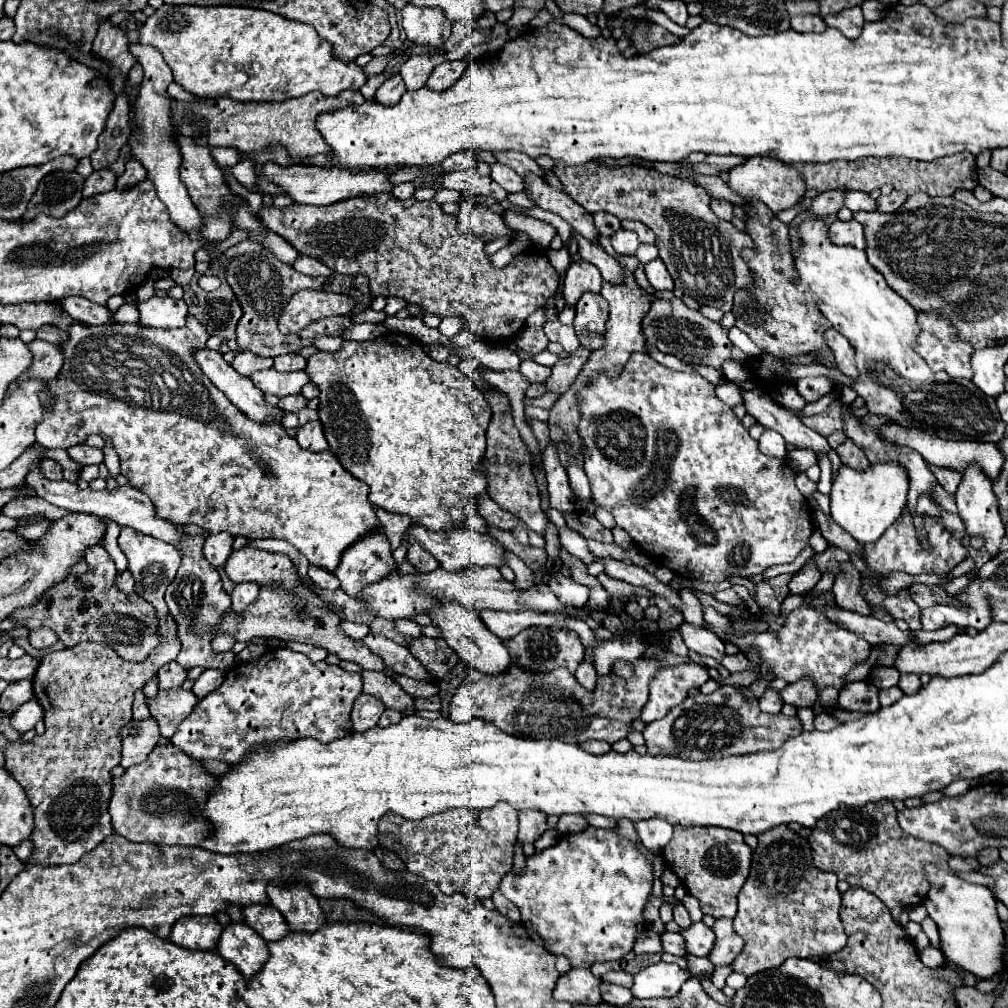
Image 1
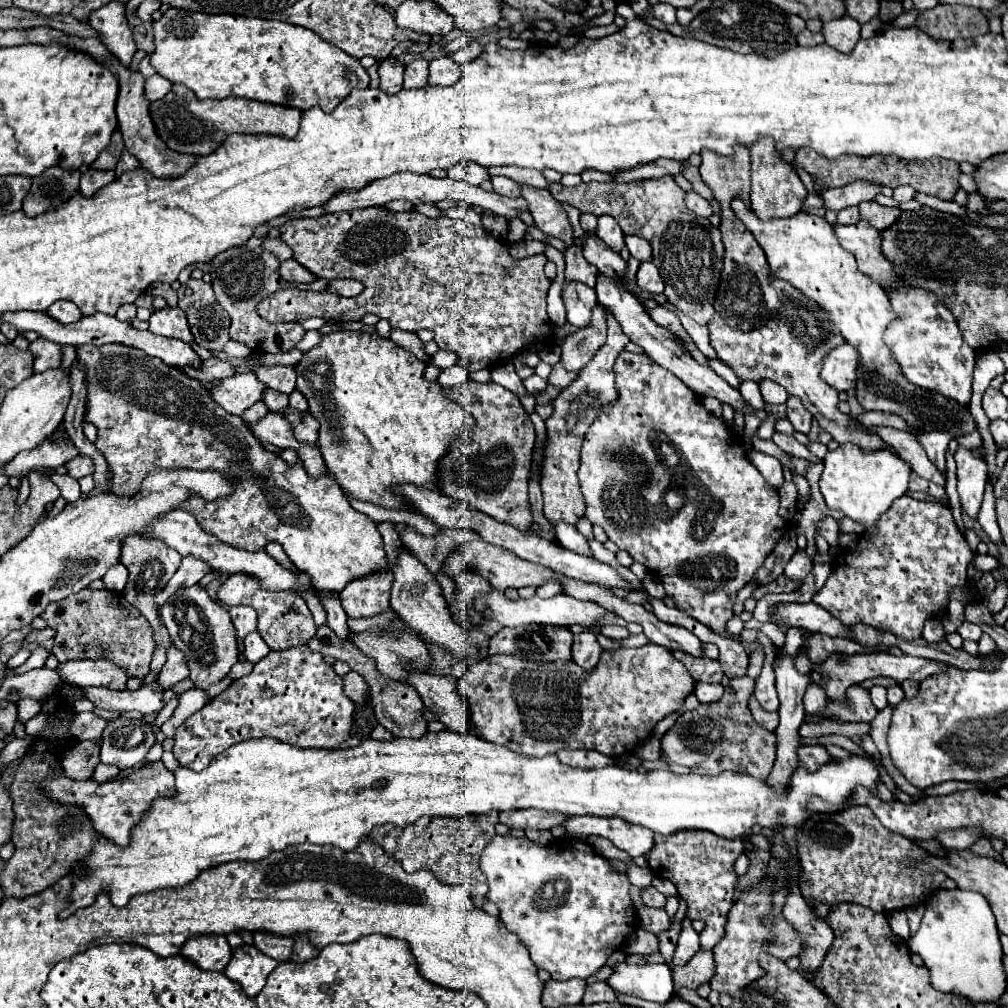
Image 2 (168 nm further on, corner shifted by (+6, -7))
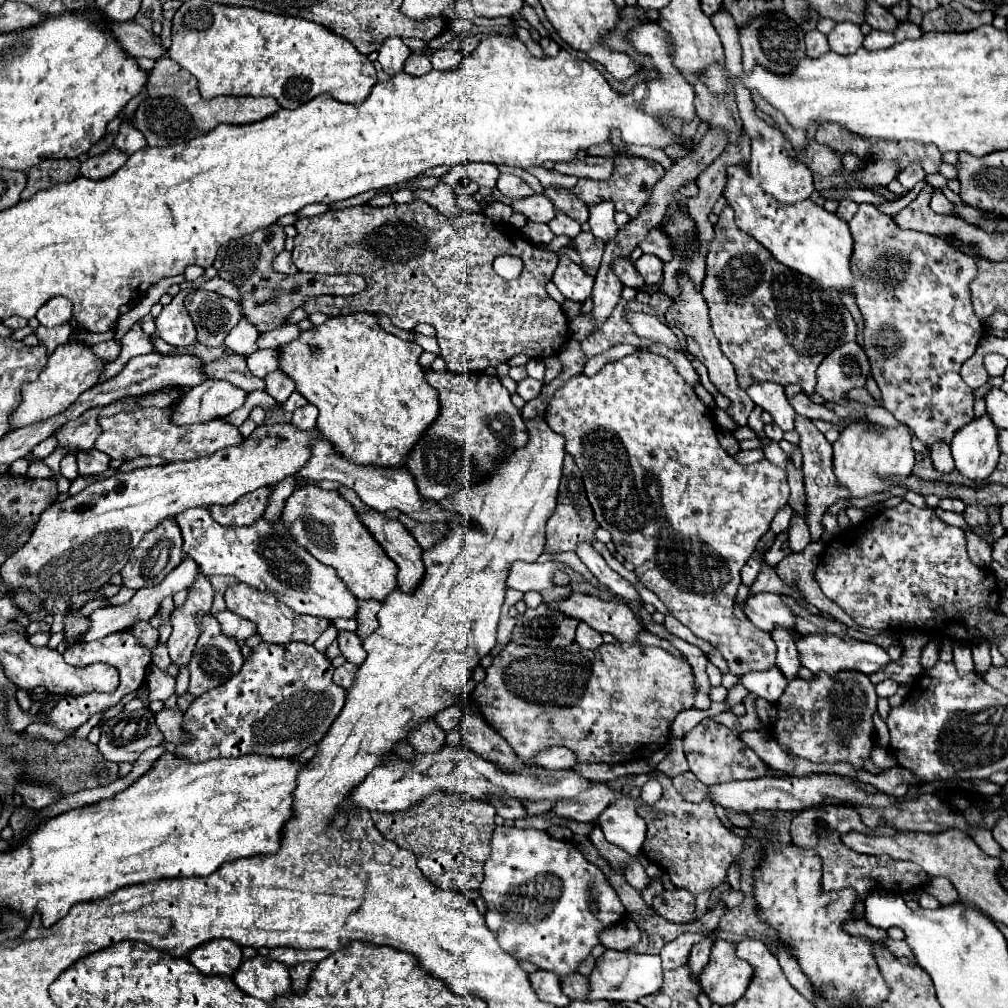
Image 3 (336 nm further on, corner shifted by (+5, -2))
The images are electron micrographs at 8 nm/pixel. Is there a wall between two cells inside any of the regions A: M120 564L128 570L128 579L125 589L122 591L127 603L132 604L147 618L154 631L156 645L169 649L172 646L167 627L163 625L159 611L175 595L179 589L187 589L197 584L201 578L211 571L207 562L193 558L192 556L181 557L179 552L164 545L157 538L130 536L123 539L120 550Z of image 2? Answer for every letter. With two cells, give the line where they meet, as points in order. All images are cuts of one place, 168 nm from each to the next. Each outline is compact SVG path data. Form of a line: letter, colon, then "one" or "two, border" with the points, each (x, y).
A: two, border (182, 557), (174, 573), (153, 598), (155, 609), (158, 612)

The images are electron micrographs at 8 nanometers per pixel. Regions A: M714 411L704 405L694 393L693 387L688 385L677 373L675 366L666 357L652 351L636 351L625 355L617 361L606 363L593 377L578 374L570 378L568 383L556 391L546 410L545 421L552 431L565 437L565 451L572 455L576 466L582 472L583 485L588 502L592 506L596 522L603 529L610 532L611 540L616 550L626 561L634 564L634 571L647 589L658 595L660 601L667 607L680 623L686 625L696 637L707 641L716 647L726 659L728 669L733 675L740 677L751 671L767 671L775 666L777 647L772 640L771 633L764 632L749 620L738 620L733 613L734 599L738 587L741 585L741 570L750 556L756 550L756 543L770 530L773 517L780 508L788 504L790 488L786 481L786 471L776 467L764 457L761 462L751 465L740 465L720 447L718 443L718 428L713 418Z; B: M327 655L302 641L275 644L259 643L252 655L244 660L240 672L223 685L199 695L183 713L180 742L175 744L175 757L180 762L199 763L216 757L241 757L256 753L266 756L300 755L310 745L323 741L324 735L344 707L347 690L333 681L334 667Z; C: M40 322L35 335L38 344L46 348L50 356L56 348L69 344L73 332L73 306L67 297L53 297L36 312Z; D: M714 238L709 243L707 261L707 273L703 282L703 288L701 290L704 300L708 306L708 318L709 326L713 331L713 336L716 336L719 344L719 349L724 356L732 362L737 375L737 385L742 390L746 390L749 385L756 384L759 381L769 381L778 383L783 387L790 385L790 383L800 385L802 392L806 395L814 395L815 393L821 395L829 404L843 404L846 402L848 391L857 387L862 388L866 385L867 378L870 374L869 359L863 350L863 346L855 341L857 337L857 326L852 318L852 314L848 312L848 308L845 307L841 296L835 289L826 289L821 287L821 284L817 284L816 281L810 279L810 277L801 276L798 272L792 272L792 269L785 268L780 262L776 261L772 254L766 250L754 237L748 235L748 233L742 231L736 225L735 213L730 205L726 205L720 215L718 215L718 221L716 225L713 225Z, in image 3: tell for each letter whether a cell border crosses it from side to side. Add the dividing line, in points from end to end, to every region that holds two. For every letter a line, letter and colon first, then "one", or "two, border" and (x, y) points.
A: one
B: one
C: two, border (71, 323), (66, 322), (51, 327), (40, 325)
D: two, border (854, 341), (845, 342), (835, 347), (819, 363), (816, 370), (816, 392)

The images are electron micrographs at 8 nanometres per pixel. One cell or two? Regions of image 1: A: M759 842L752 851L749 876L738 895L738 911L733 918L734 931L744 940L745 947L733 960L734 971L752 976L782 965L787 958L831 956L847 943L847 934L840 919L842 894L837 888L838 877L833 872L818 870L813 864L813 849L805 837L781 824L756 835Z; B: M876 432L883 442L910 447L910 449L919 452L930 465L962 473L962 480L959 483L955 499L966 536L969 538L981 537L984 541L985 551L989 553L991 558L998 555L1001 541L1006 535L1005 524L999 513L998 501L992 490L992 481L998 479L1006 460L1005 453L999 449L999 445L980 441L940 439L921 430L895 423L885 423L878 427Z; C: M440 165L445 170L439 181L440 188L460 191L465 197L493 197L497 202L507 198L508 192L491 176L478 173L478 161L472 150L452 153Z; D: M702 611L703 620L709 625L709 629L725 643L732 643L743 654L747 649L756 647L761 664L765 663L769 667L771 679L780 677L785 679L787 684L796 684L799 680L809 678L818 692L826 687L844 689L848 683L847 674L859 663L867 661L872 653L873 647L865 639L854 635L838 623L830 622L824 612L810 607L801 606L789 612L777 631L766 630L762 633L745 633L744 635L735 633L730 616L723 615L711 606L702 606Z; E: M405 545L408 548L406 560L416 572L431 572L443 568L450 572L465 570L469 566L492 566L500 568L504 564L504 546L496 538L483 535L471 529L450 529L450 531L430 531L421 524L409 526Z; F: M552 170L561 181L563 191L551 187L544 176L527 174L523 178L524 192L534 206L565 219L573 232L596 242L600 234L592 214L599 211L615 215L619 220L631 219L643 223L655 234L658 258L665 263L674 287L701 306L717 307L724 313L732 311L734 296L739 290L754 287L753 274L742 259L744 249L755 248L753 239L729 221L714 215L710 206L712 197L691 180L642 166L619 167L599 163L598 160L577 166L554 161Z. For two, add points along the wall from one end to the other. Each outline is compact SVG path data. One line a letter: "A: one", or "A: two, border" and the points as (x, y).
A: one
B: two, border (962, 474), (973, 463), (976, 463), (991, 481)
C: two, border (475, 170), (464, 168), (445, 173)
D: one
E: two, border (408, 548), (412, 544), (418, 543), (436, 560), (440, 567)
F: two, border (562, 191), (568, 193), (591, 214)

